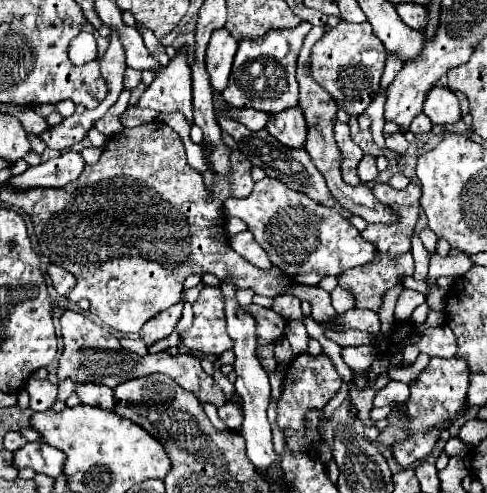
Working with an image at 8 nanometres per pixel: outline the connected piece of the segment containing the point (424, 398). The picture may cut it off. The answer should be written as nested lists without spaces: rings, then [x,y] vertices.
[[[432,358],[428,368],[424,368],[418,376],[418,380],[410,386],[410,400],[406,402],[408,406],[408,418],[400,418],[398,410],[394,410],[388,420],[390,424],[398,424],[398,428],[406,430],[412,434],[412,438],[394,444],[392,452],[398,464],[402,464],[404,468],[408,468],[410,464],[426,458],[432,448],[438,442],[438,432],[444,428],[450,428],[466,410],[466,392],[470,386],[468,380],[470,372],[466,362],[462,362],[462,358]]]

